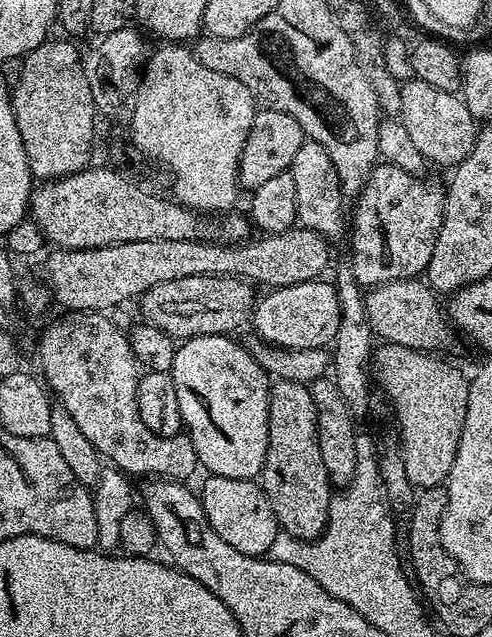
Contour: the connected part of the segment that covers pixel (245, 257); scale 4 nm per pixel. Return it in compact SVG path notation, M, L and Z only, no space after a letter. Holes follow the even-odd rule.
M294 225L278 235L266 234L238 245L228 242L205 243L204 238L167 241L131 241L95 249L67 251L54 250L45 263L44 286L70 311L96 311L104 313L109 306L127 298L137 299L160 282L181 277L202 275L230 275L245 279L253 285L262 283L265 289L290 287L311 283L322 278L329 267L329 243L320 235L300 225ZM254 242L254 243L253 243ZM229 246L229 247L228 247Z

